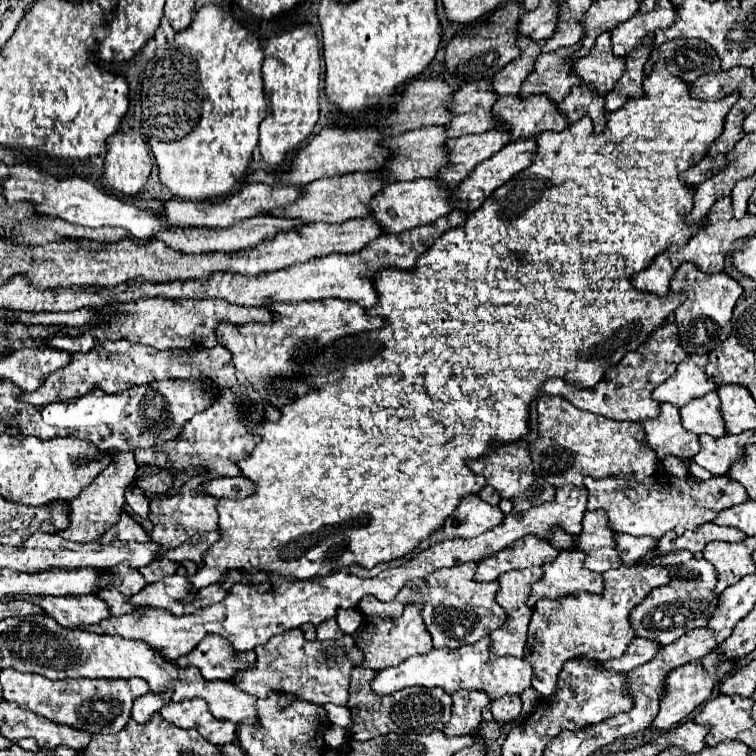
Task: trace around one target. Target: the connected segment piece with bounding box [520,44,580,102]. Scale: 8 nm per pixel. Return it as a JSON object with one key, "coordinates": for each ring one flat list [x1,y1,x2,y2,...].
{"coordinates":[[580,44,572,48,562,48,558,52,546,52,536,58,534,72,526,78,520,88,520,96,528,94,548,94,552,100,562,102,572,86,580,86,580,80,568,72,572,68,572,52,580,50]]}

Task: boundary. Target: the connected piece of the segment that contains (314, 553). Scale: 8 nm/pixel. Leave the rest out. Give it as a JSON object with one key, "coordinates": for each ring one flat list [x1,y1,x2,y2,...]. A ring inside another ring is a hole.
{"coordinates":[[664,60,656,63,645,78,643,88,645,96,628,100,616,112,616,120,612,120,611,114,607,129,601,134,594,134,592,120,588,116,570,124,562,132,542,132,538,136,538,154,534,162,500,186,494,196,490,196,476,212,472,212,462,226,444,232,418,260,416,270,404,272,388,268,376,274,374,282,378,290,378,304,372,306,368,314,386,318,386,326,374,332,346,336,326,348,314,362,308,362,300,368,300,378,308,380,312,386,316,384,316,390,296,396,292,404,280,408,278,422,266,420,256,430,256,434,262,436,262,442,254,448,252,456,248,460,240,460,238,466,246,478,252,478,258,484,258,490,244,500,218,502,218,526,222,530,222,538,206,550,204,566,200,566,196,576,190,576,190,582,196,590,214,582,224,582,224,572,230,568,240,568,246,572,266,570,268,574,286,574,298,580,308,580,328,576,334,572,334,568,346,568,350,564,372,568,374,564,402,558,420,542,438,532,464,496,478,494,486,486,486,480,476,478,476,474,468,468,468,460,478,460,480,456,494,452,494,448,512,444,532,432,530,406,538,398,540,388,548,378,558,376,584,388,596,386,610,366,620,362,624,354,642,346,644,340,648,340,648,336,674,314,674,310,684,300,684,292,670,290,664,298,656,298,650,292,634,288,632,276,648,268,648,264,672,242,686,242,694,236,698,224,690,226,686,222,686,216,692,210,694,186,686,184,680,178,680,172,688,170,708,154,710,144,724,130,724,116,736,104,738,92,732,92,720,100,694,98,690,84,670,74]]}

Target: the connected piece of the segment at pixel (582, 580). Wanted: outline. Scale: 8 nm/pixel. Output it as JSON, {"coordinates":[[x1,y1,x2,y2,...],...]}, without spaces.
{"coordinates":[[562,550,554,562,544,564,542,568,544,576,532,586,532,594,528,598,530,606,534,606,540,598,560,600,576,592,600,594,604,590,602,576,596,576,596,572,588,572,588,568,584,568,584,552]]}

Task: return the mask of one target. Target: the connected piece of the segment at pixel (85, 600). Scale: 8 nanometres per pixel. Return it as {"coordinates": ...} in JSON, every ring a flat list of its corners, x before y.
{"coordinates":[[22,596,44,608,60,626,78,630,80,626,92,626,110,618,108,604,98,596]]}

